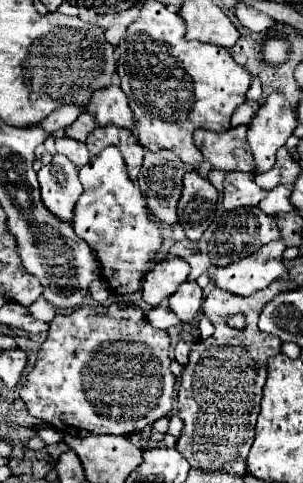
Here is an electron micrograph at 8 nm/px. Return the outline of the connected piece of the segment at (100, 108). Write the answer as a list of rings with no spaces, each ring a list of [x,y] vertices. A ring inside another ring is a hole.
[[[106,86],[100,88],[90,96],[90,102],[86,104],[86,110],[96,118],[98,126],[120,126],[134,130],[134,114],[130,112],[128,100],[120,86]]]

